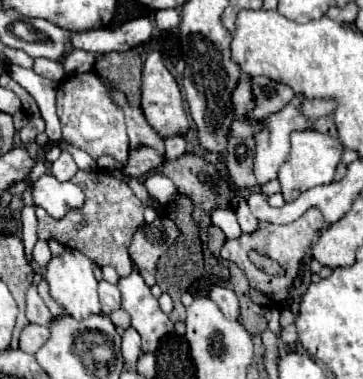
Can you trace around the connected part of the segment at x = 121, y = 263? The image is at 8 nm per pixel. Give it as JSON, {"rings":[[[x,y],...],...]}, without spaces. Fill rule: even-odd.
{"rings":[[[102,169],[78,171],[70,181],[84,191],[84,195],[86,195],[84,205],[68,211],[64,215],[64,219],[54,219],[42,207],[36,207],[38,239],[46,241],[48,237],[54,237],[64,247],[84,251],[84,255],[88,255],[100,267],[110,265],[118,271],[120,277],[128,277],[134,269],[134,265],[128,257],[128,245],[130,245],[134,231],[144,223],[142,201],[132,193],[132,189],[126,183],[118,181],[116,177],[108,175]]]}

